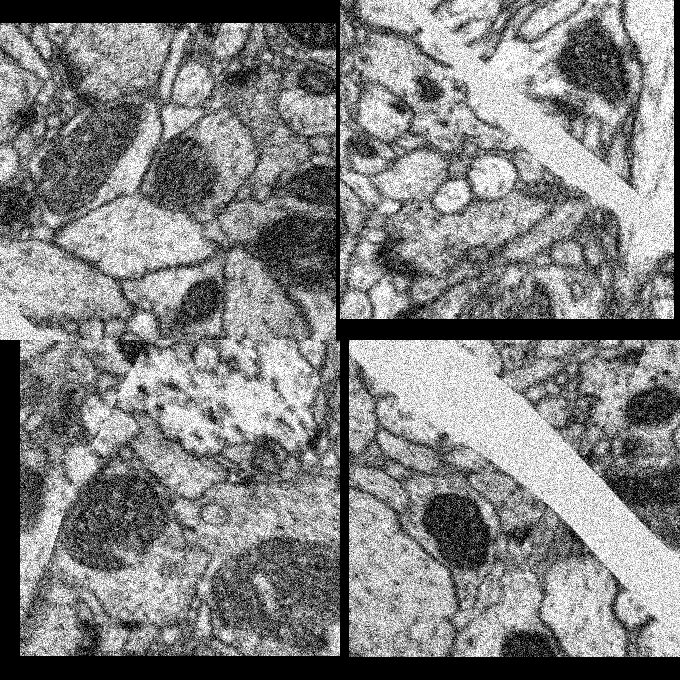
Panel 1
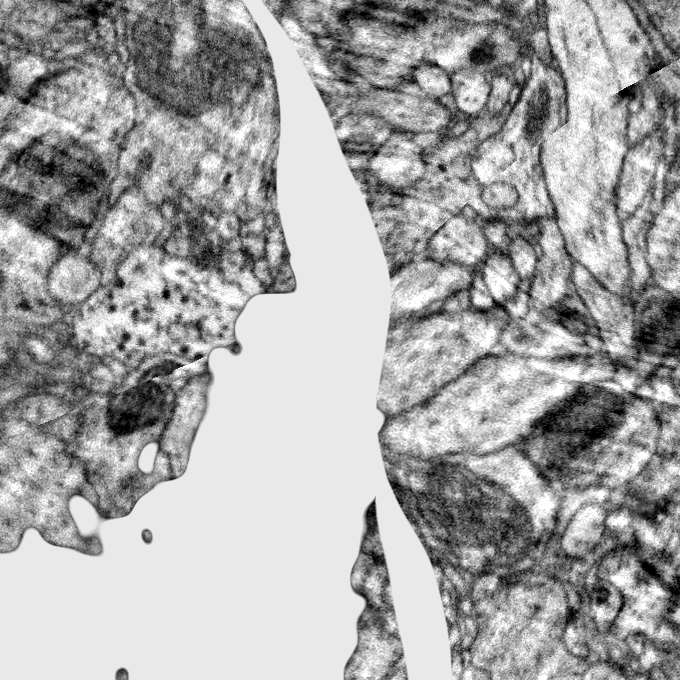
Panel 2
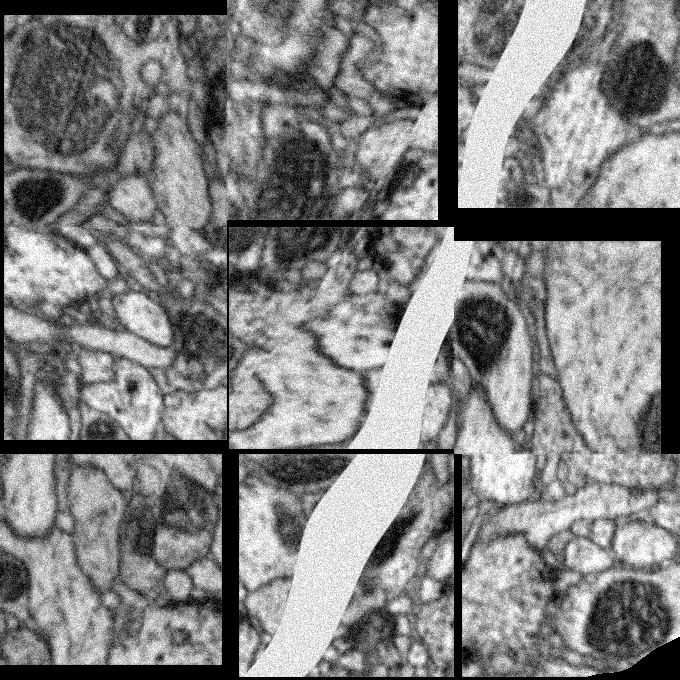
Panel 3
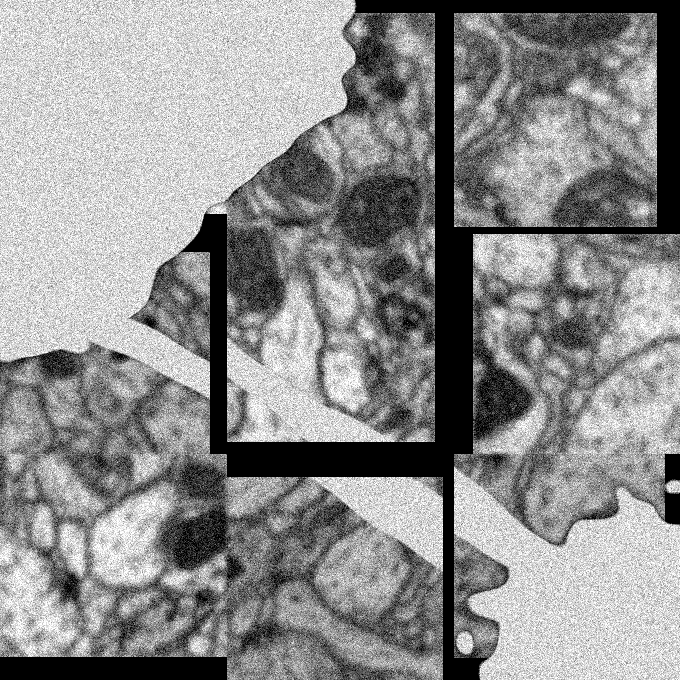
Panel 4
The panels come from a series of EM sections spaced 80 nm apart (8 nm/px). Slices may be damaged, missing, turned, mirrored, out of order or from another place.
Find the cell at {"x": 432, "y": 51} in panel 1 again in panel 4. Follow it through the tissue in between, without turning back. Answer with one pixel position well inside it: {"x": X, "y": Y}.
{"x": 198, "y": 260}

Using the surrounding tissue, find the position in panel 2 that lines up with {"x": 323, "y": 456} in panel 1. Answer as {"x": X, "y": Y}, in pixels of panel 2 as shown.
{"x": 252, "y": 236}

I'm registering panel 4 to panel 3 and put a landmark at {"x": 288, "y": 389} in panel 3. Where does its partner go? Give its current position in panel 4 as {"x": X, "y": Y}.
{"x": 263, "y": 418}

